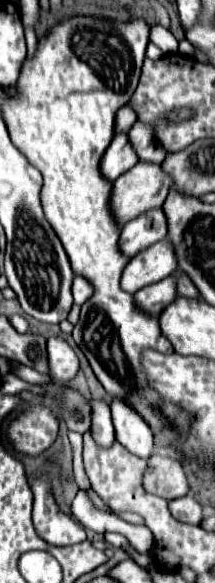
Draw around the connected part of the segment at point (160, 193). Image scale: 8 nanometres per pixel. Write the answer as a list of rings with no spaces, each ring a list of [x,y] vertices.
[[[137,162],[129,172],[113,182],[109,210],[119,228],[139,214],[161,208],[171,188],[171,178],[159,164]]]

